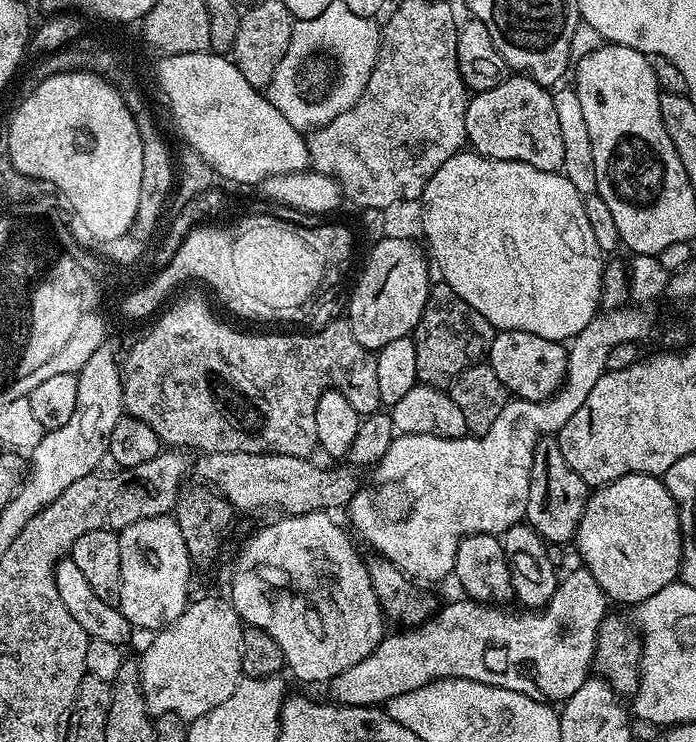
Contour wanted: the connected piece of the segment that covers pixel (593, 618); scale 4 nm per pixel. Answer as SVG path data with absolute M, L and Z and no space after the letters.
M583 566L573 572L563 573L557 583L548 605L539 610L519 610L507 612L504 606L495 603L480 603L469 598L461 598L444 609L433 611L423 624L405 627L405 632L385 635L369 656L362 656L346 670L336 673L331 680L331 699L348 708L371 708L387 705L389 700L398 698L410 690L418 690L432 680L446 678L466 678L474 682L489 684L495 688L505 688L526 694L535 700L563 702L569 700L590 679L596 658L598 626L609 611L610 601L604 595L602 586L594 582L594 574Z

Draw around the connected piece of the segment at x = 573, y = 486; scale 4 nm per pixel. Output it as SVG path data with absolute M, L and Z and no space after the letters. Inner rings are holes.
M552 434L541 435L534 450L526 523L549 545L567 545L575 537L589 495L590 485L578 478L566 458L562 458L559 439Z

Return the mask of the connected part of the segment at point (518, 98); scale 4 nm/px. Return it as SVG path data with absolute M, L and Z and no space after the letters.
M509 75L498 86L475 93L468 100L466 134L471 151L479 156L526 162L547 172L560 172L564 167L566 149L562 146L558 114L554 114L552 92L526 75Z

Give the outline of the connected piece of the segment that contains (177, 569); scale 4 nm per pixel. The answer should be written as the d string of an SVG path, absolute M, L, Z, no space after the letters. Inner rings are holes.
M171 515L142 518L119 532L122 550L122 594L120 613L132 623L133 629L159 630L173 624L190 603L188 583L194 565L187 552L182 530Z

